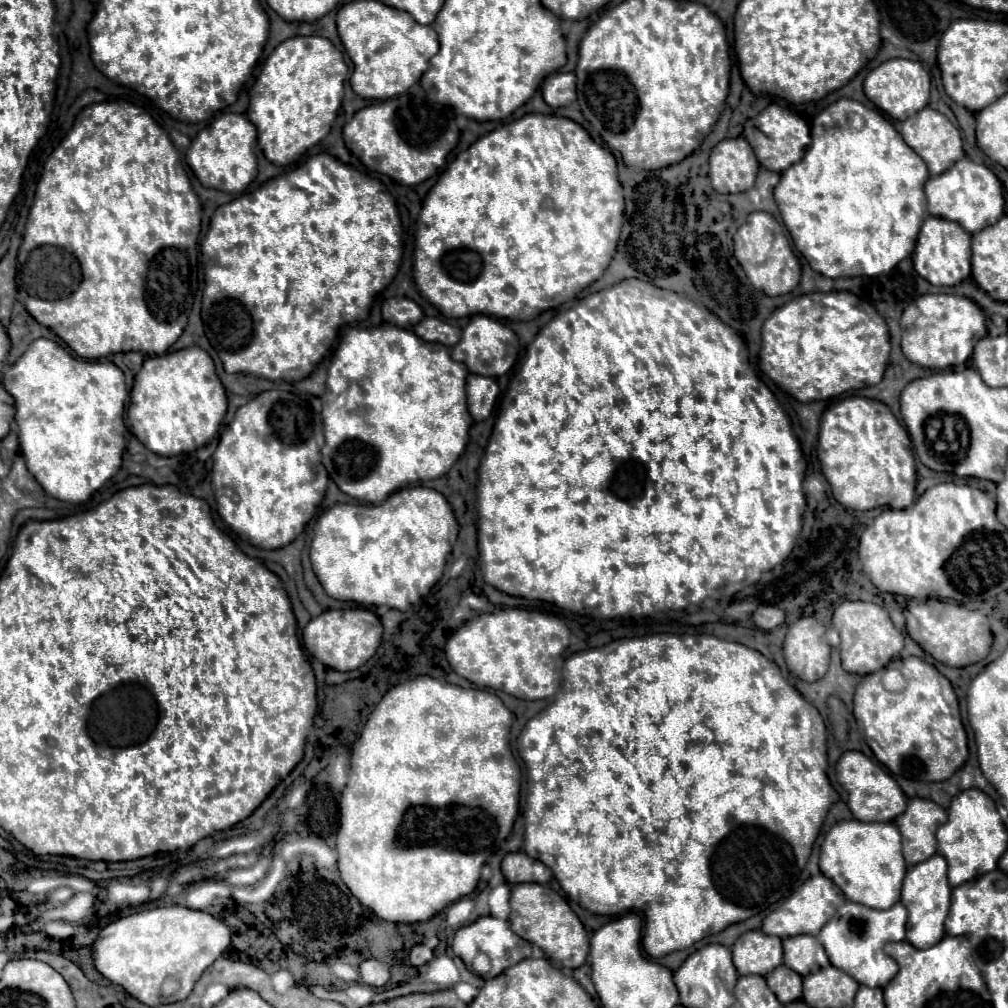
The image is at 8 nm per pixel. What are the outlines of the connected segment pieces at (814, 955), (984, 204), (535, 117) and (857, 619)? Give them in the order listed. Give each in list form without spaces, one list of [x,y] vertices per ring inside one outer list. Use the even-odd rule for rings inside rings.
[[[797,935],[797,937],[783,939],[783,963],[805,977],[829,965],[829,959],[825,955],[825,949],[817,941],[817,937]]]
[[[961,159],[945,173],[931,177],[925,183],[925,195],[927,195],[927,211],[931,215],[955,221],[967,233],[977,233],[985,229],[985,225],[993,225],[993,221],[999,221],[999,217],[1003,217],[1005,213],[1005,195],[1001,181],[995,177],[991,169],[971,159]]]
[[[541,113],[526,114],[519,119],[502,124],[495,131],[477,139],[469,149],[461,151],[455,157],[455,161],[445,168],[435,187],[427,193],[417,220],[415,283],[421,295],[427,297],[446,319],[469,317],[481,313],[481,315],[493,315],[493,317],[503,317],[511,321],[531,321],[535,319],[533,317],[535,311],[547,311],[569,301],[571,297],[575,297],[579,291],[589,287],[593,281],[597,281],[605,273],[607,265],[611,263],[615,255],[615,247],[619,241],[619,233],[623,225],[623,209],[625,209],[625,201],[623,201],[623,187],[617,179],[617,161],[609,149],[597,145],[579,123],[567,117],[541,115]]]
[[[843,601],[833,613],[833,627],[841,635],[839,651],[843,669],[855,675],[869,675],[883,669],[903,649],[903,635],[895,629],[887,611],[875,603]]]

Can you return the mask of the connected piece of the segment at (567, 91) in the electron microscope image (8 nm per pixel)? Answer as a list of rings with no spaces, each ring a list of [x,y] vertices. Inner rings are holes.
[[[551,73],[543,85],[543,99],[549,107],[557,109],[575,101],[575,77],[573,73]]]

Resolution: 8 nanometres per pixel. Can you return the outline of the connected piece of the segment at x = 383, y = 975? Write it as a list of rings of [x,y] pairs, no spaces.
[[[367,959],[359,965],[361,981],[365,981],[371,987],[383,987],[389,981],[389,969],[375,959]]]

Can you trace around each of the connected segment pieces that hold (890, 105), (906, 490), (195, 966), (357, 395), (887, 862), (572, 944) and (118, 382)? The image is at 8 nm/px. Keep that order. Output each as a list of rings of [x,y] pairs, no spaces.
[[[891,59],[881,63],[865,77],[865,83],[863,83],[867,99],[895,121],[905,121],[913,113],[927,107],[929,87],[931,87],[929,73],[923,69],[919,61],[909,61],[909,59]]]
[[[847,397],[821,417],[817,457],[833,497],[849,509],[866,511],[887,506],[905,509],[915,501],[915,457],[907,431],[889,407],[867,397]]]
[[[169,905],[109,923],[93,943],[93,963],[105,979],[121,985],[131,997],[157,1007],[187,999],[201,973],[223,955],[229,943],[231,931],[223,921],[205,911]]]
[[[383,323],[379,327],[371,327],[371,329],[363,329],[363,327],[349,327],[343,333],[343,339],[335,351],[333,363],[329,367],[327,373],[327,391],[323,395],[323,429],[325,429],[325,445],[321,449],[323,455],[323,465],[329,471],[329,477],[337,483],[337,487],[359,499],[359,501],[367,501],[367,503],[381,503],[385,501],[385,497],[389,497],[389,493],[395,493],[397,489],[405,487],[405,485],[413,485],[419,481],[429,481],[429,479],[437,479],[441,475],[445,475],[451,465],[457,461],[457,457],[461,455],[461,451],[467,445],[467,437],[469,437],[469,425],[471,425],[471,417],[469,417],[469,409],[467,409],[467,397],[465,397],[465,377],[467,377],[467,369],[465,365],[453,361],[449,357],[449,351],[445,345],[437,345],[437,343],[427,343],[421,341],[421,337],[417,337],[413,331]]]
[[[839,821],[825,835],[819,867],[849,901],[857,901],[873,909],[889,909],[901,897],[901,881],[907,871],[901,855],[901,833],[894,822]]]
[[[515,885],[511,889],[509,925],[521,939],[541,947],[545,957],[553,963],[577,969],[587,961],[589,937],[583,923],[571,911],[567,901],[545,885]]]
[[[37,339],[5,371],[3,385],[15,397],[21,455],[47,495],[81,503],[119,471],[127,442],[123,416],[129,392],[117,365],[87,361],[51,339]]]

